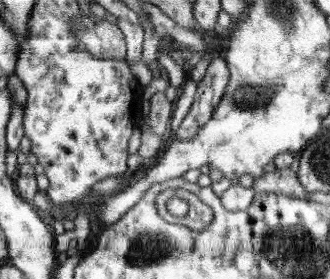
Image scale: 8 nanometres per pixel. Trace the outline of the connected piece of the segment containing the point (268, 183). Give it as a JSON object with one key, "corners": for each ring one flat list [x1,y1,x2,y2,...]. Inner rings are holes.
{"corners":[[290,168,274,169,262,176,253,178,251,188,255,192,289,195,291,198,304,199,308,192,296,178,296,171]]}

